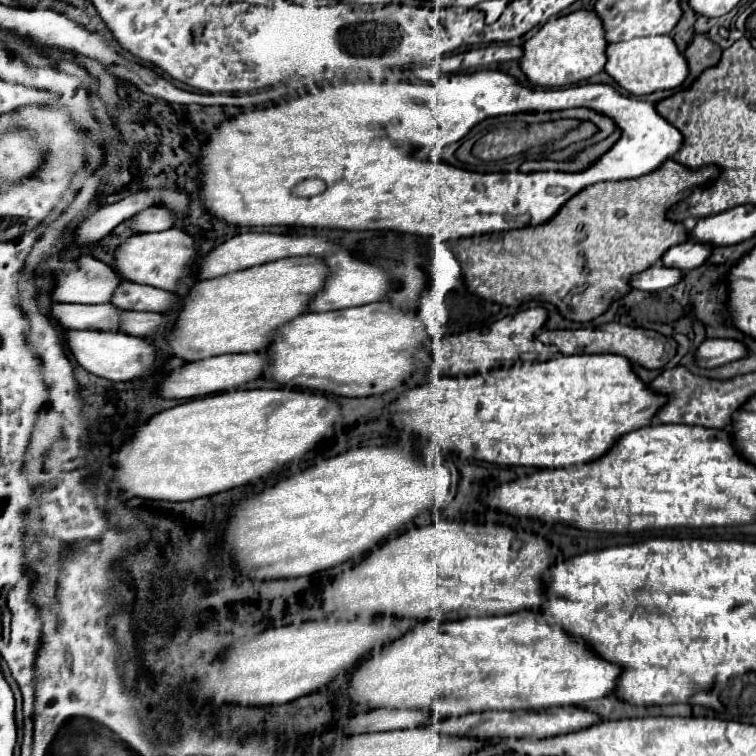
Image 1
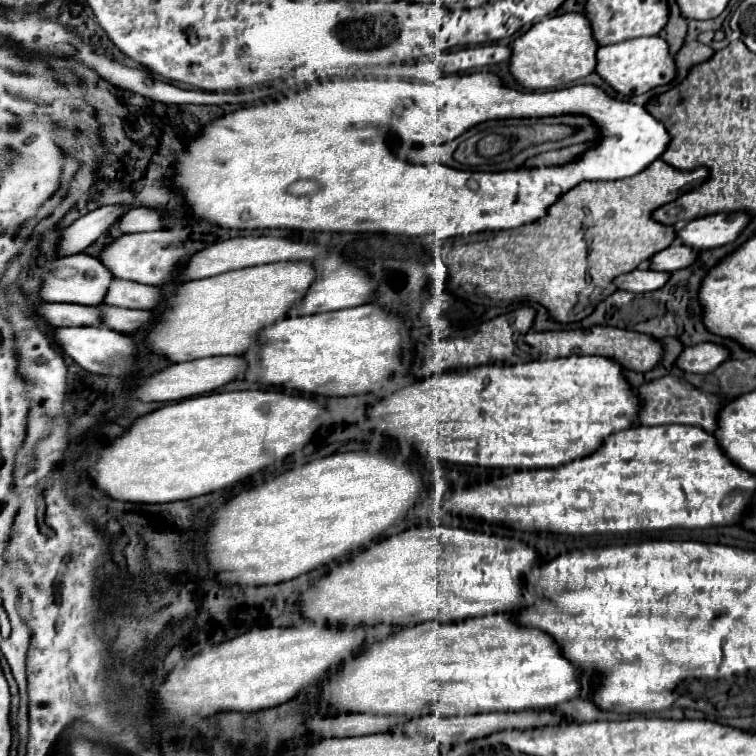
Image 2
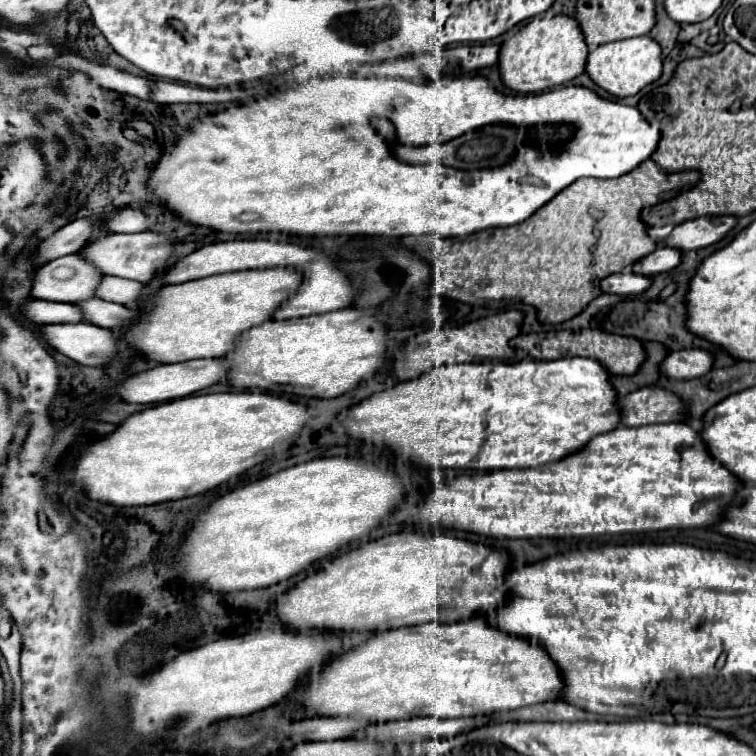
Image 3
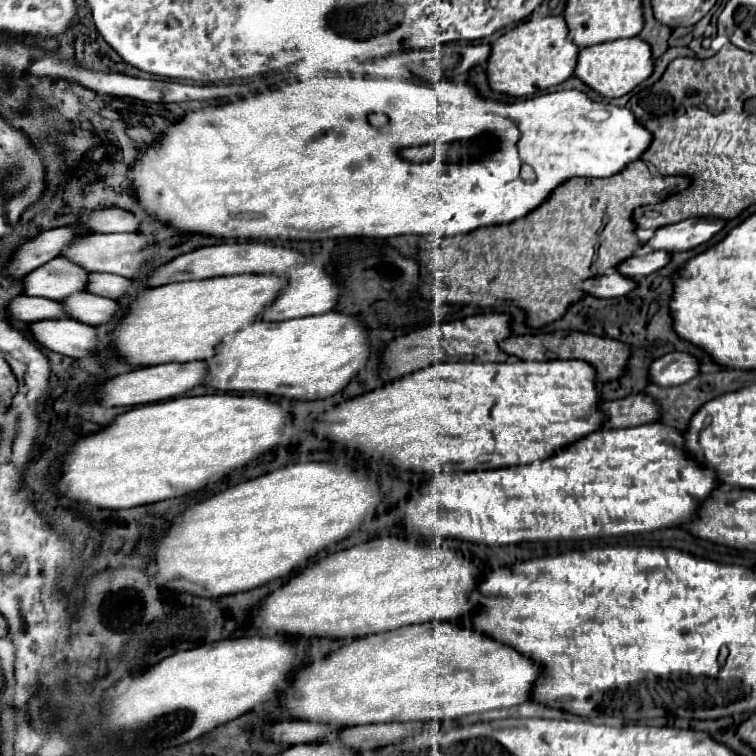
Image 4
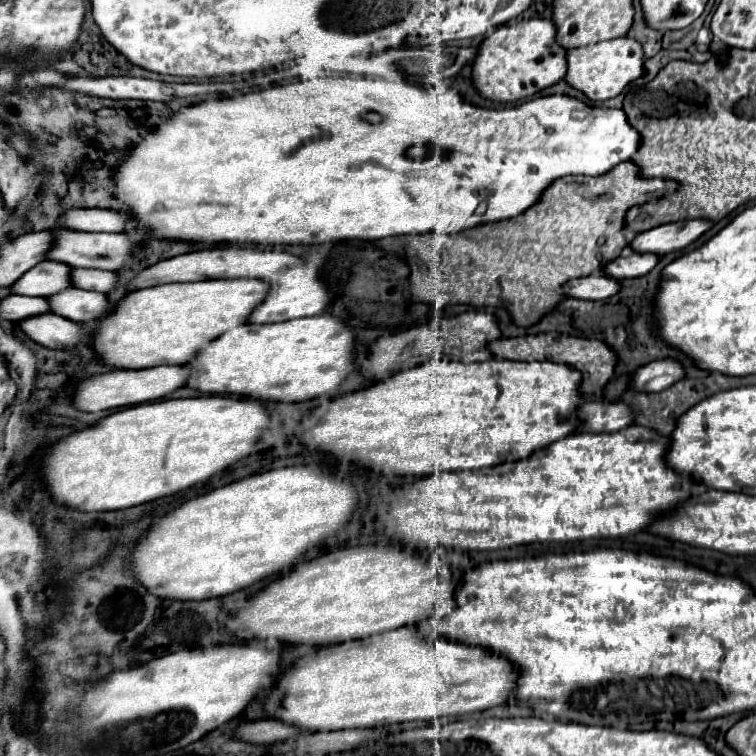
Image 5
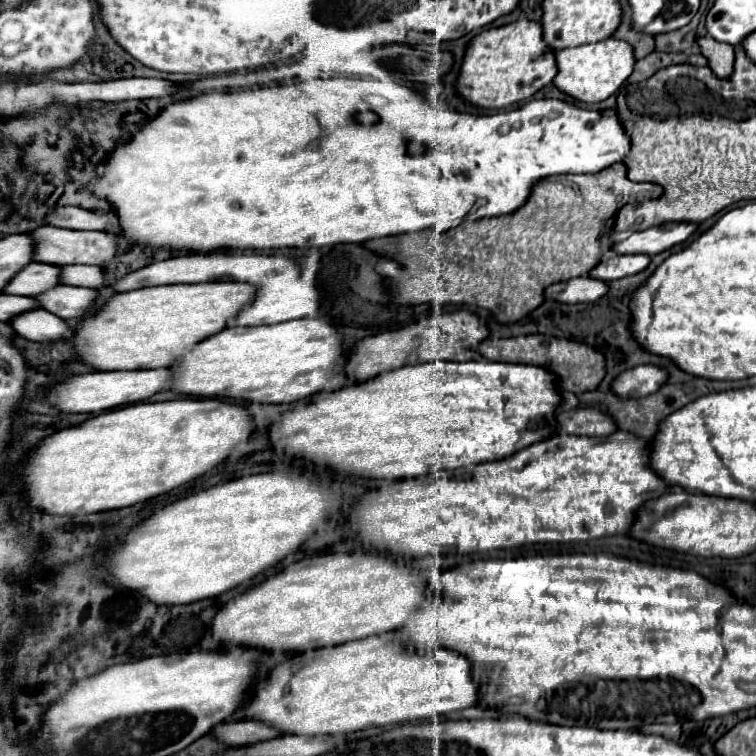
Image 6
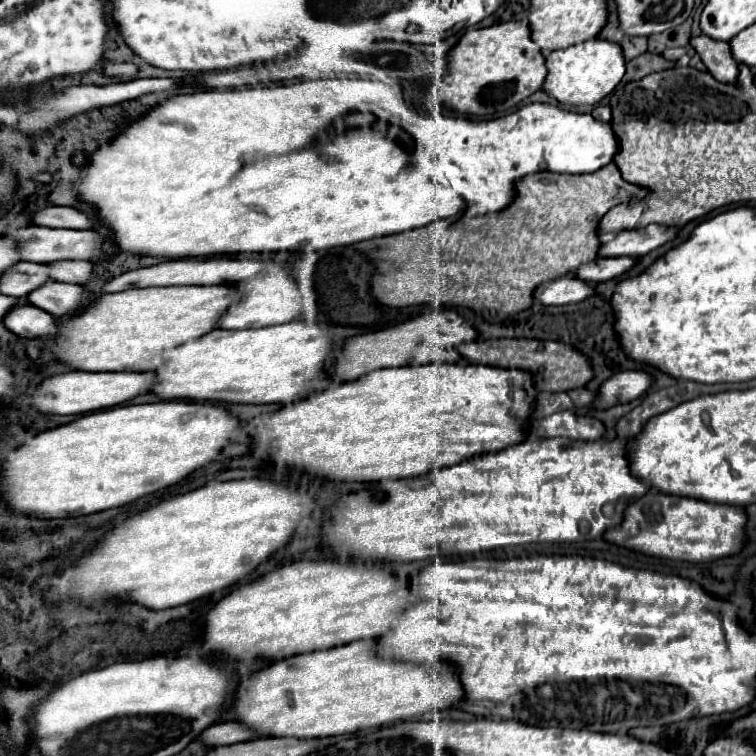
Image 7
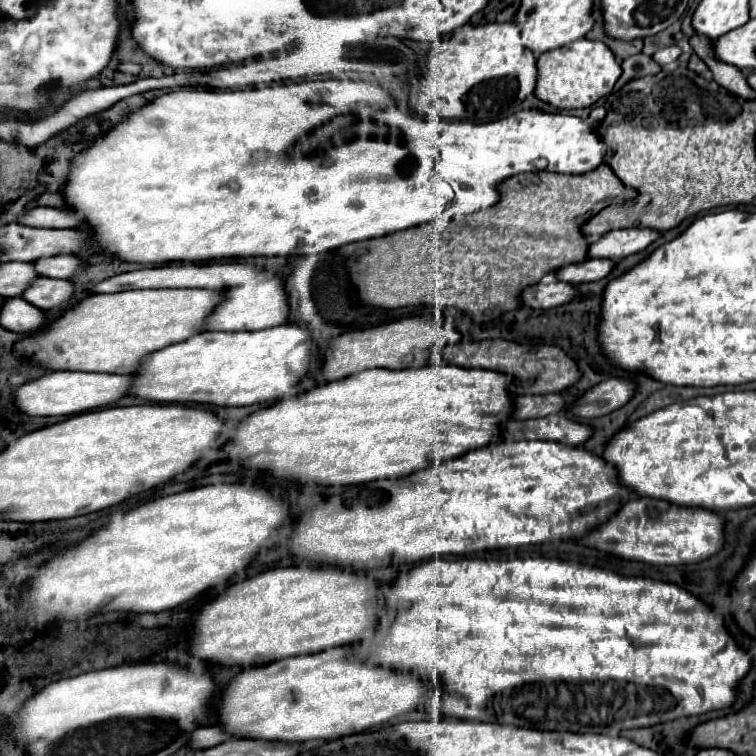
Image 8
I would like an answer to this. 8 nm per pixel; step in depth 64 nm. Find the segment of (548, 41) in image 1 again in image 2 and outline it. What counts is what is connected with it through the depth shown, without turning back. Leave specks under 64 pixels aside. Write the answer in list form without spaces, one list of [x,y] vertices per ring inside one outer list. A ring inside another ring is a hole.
[[[570,12],[540,18],[512,44],[512,50],[510,70],[516,80],[530,90],[550,90],[592,74],[596,68],[598,42],[594,40],[594,30],[588,16],[584,12]]]

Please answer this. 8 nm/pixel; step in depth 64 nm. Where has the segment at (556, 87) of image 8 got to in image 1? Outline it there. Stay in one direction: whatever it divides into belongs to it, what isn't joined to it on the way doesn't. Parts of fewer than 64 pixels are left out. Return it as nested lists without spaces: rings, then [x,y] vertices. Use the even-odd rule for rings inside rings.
[[[646,36],[646,38],[634,38],[628,42],[610,44],[608,50],[608,62],[606,72],[628,92],[636,96],[652,94],[656,90],[674,90],[680,88],[688,78],[688,60],[678,50],[678,44],[672,36]]]

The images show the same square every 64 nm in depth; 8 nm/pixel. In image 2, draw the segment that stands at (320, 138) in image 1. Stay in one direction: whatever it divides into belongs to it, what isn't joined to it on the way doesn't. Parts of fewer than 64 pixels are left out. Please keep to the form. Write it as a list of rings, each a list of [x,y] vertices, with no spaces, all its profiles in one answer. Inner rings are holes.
[[[476,72],[476,74],[452,74],[440,78],[436,84],[428,82],[408,82],[408,80],[330,80],[324,84],[314,84],[302,90],[302,94],[292,94],[280,102],[268,102],[268,104],[256,104],[248,108],[240,108],[232,114],[226,114],[218,120],[214,120],[210,126],[202,130],[202,136],[196,138],[190,148],[182,154],[182,158],[176,162],[176,176],[174,182],[184,198],[184,202],[192,208],[192,212],[208,222],[214,222],[222,228],[236,228],[236,230],[256,230],[256,228],[288,228],[288,230],[310,230],[310,232],[386,232],[386,234],[402,234],[402,236],[426,236],[434,234],[436,238],[454,238],[454,236],[468,236],[484,230],[508,230],[508,228],[518,228],[520,224],[528,224],[534,220],[540,220],[546,216],[552,204],[560,200],[562,194],[578,186],[580,182],[590,182],[590,180],[620,180],[634,176],[642,170],[646,170],[654,160],[666,152],[670,144],[670,132],[662,126],[660,120],[654,120],[650,112],[644,112],[644,106],[628,102],[628,100],[618,100],[604,92],[598,86],[592,84],[580,84],[580,86],[570,86],[562,90],[548,90],[548,92],[534,92],[534,90],[514,90],[504,86],[502,78],[492,74],[492,72]],[[560,114],[586,114],[590,116],[602,130],[602,140],[596,148],[588,150],[586,154],[580,156],[580,160],[566,164],[566,166],[552,166],[552,168],[532,168],[532,170],[506,170],[506,172],[464,172],[464,170],[454,170],[442,164],[412,164],[408,160],[402,160],[396,156],[390,144],[386,144],[386,134],[396,136],[398,140],[406,144],[444,144],[472,126],[484,122],[484,120],[496,120],[496,118],[528,118],[528,116],[560,116]]]

